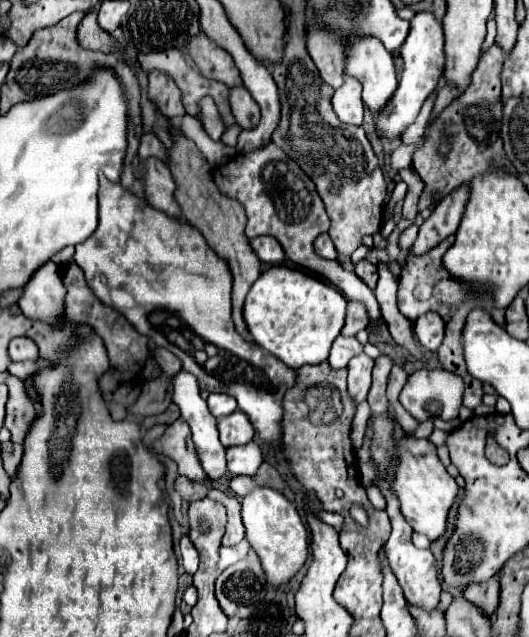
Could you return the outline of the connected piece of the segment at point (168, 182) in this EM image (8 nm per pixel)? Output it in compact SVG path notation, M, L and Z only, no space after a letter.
M155 157L147 159L147 179L145 179L145 195L151 207L169 213L173 219L183 219L183 211L175 201L175 179L167 165Z

